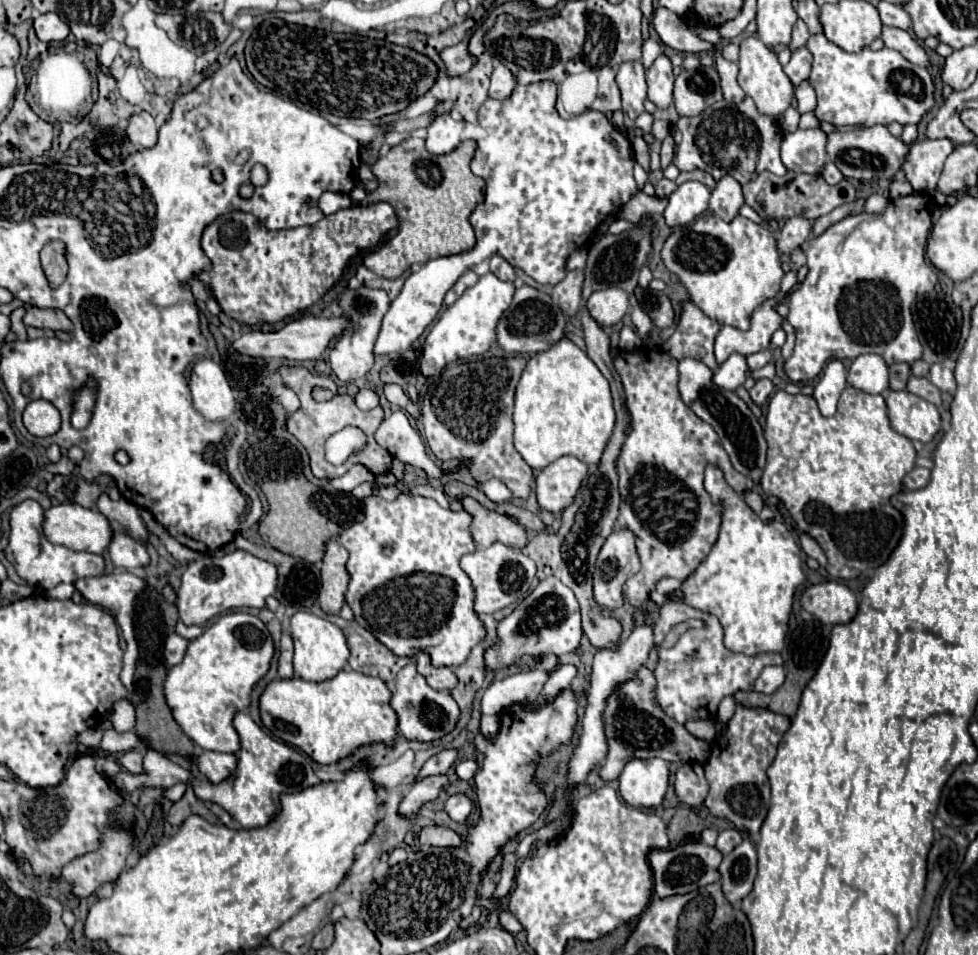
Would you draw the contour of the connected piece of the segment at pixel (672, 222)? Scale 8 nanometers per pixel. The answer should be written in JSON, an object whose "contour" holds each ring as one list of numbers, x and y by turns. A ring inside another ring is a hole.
{"contour":[[696,180,684,182,668,198,668,206,664,210,666,224,670,228,674,228,674,226,684,226,684,224,696,220,700,214,704,214,708,210,708,198,710,198,708,186,704,186,702,182,696,182]]}

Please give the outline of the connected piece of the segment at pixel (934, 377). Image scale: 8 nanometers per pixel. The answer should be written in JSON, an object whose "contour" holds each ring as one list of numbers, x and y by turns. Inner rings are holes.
{"contour":[[932,364,928,378,942,392,948,392,948,394,956,392,956,380,954,380,954,374,950,368,944,368,942,364]]}

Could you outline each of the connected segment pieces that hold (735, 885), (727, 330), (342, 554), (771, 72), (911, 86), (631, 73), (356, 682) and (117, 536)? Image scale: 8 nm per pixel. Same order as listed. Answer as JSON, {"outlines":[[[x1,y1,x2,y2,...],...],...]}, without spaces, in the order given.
{"outlines":[[[744,838,730,854,724,856,720,864,722,890,726,900,732,904,742,902,742,898,752,890,752,882,758,872,758,852,756,846]],[[770,298,754,310,750,328,746,332,736,330,734,326,722,326,716,338,716,346,714,346,718,364,722,364,732,352,748,356,748,354,768,348,772,334,778,328,782,328,784,320,786,318,776,312,776,300]],[[330,540,324,546,322,570,320,570,320,606,326,614,338,614,344,604,344,592,348,586,348,572,344,568,348,550,338,542]],[[756,36,744,38,740,42,740,60,738,60,738,66,740,66,738,84,756,102,756,106,758,106,758,110,762,114,778,116,778,114,782,114,790,106,790,100,794,96,794,86,792,86,790,78,784,74,780,62,776,58,776,54,770,48,766,48]],[[814,34,806,48,812,52,814,62,812,62,812,74,808,78,810,86,816,90,818,96,818,106,814,108,814,114,818,120,830,122,834,126,876,126,876,124,918,124,920,118,934,106,934,84,926,68,914,66,908,62,904,56,900,56,896,50,882,48,878,52,864,48,856,54,844,52,836,44,828,42,824,34]],[[624,62,616,74,616,84,622,94,622,110,636,120,644,112,646,80,642,62]],[[342,670,324,682,308,682,298,676,272,680,260,696,260,718,270,734,306,752,318,764,334,764,362,744,384,740,392,744,398,734,398,718,390,708,392,692,374,676]],[[122,532,112,534,112,542,108,546,108,552,110,552,114,566,122,566,122,568,146,566,150,560,146,554,146,548,138,540,134,540]]]}

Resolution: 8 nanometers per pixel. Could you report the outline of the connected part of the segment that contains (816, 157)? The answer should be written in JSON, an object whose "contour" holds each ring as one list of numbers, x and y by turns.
{"contour":[[820,128,814,130,796,130,784,134,782,140,782,162,792,172,820,174,826,162,826,134]]}

